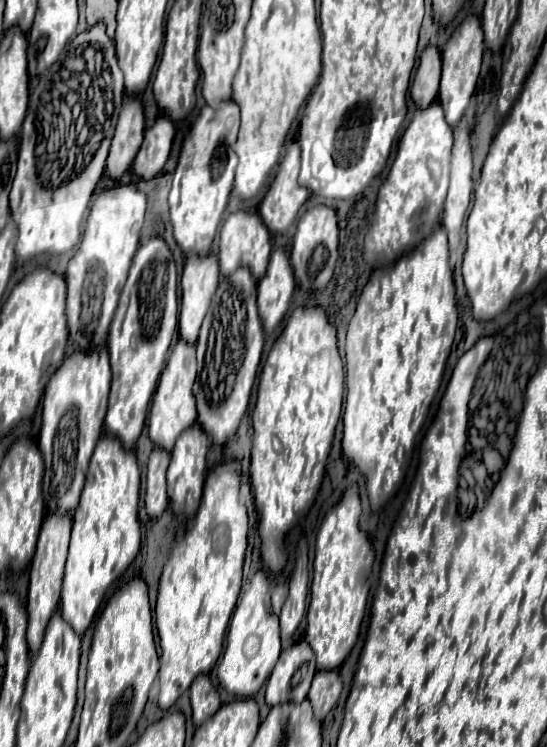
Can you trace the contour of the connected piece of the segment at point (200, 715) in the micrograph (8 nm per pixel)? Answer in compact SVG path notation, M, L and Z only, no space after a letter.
M199 675L191 687L189 687L189 697L191 697L191 707L193 707L193 723L199 727L203 721L211 719L219 707L219 693L215 691L209 675Z

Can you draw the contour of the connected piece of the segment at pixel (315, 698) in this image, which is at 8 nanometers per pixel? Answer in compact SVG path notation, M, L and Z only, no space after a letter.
M317 671L309 691L309 701L317 721L323 721L325 715L337 705L341 689L343 683L337 671Z

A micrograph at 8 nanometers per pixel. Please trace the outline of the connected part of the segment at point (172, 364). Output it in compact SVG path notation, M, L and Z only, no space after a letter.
M179 339L169 353L167 367L161 373L161 379L159 379L159 385L157 385L153 403L151 403L151 411L149 411L149 437L155 445L159 445L161 449L167 449L169 453L175 447L179 433L183 433L183 429L187 429L187 425L195 425L197 411L195 411L195 397L191 393L195 375L197 375L195 347L185 343L183 339Z

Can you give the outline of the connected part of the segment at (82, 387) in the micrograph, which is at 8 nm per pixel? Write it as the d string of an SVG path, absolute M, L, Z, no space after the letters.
M107 347L91 351L75 351L51 377L43 397L43 423L39 433L39 449L45 459L43 497L51 511L71 515L85 485L89 459L103 433L107 413L107 397L111 387L111 367Z

